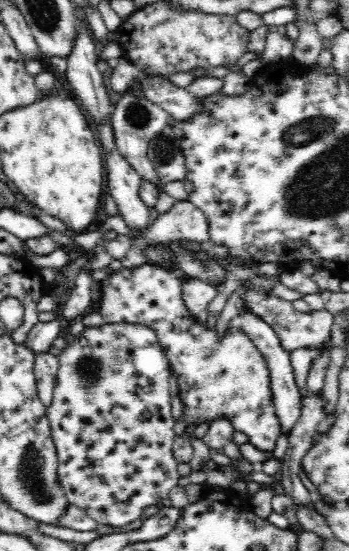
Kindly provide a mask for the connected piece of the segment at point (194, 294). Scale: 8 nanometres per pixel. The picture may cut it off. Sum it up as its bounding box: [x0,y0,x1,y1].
[183,278,217,322]

